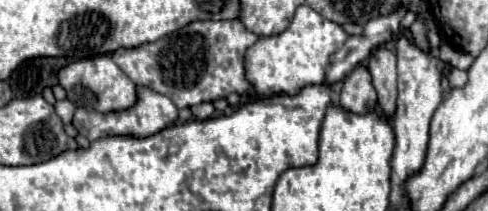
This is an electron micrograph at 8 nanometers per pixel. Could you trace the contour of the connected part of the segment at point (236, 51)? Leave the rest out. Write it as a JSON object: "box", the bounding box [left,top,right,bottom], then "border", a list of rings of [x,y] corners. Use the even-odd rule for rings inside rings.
{"box":[113,19,259,109],"border":[[[239,19],[233,21],[193,21],[181,31],[175,31],[159,41],[145,43],[135,49],[117,49],[113,61],[139,87],[149,87],[167,95],[179,109],[193,107],[205,101],[217,101],[229,93],[243,95],[249,89],[245,77],[245,51],[259,37],[245,29]]]}

